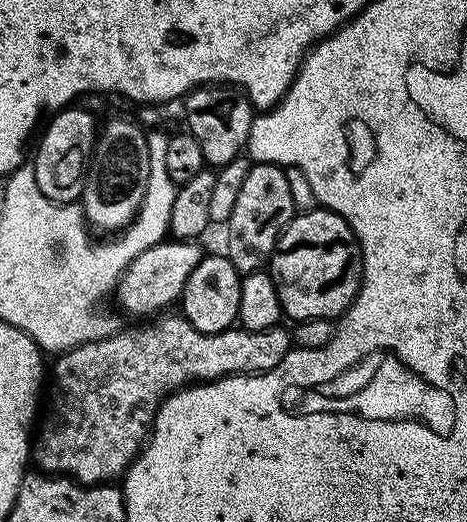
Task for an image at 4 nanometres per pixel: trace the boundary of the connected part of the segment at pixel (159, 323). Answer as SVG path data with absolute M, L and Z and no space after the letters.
M175 313L163 314L161 317L155 318L147 327L138 327L135 331L125 331L119 329L114 334L108 336L107 339L91 339L88 343L79 343L78 346L70 348L68 351L61 352L57 356L58 359L54 363L54 376L50 379L50 396L45 396L44 410L40 415L40 423L42 419L42 432L36 435L36 463L43 467L41 470L50 477L65 477L73 479L75 483L83 485L106 485L111 481L118 481L126 474L130 464L138 457L139 451L142 450L148 439L148 432L151 430L154 422L154 416L158 413L163 399L168 395L173 395L175 391L188 387L213 381L216 379L225 379L228 375L256 375L264 371L270 371L276 365L280 365L280 361L292 349L292 335L289 330L284 329L285 326L270 327L266 331L247 331L245 329L231 329L229 331L221 331L220 333L200 333L192 324L187 321L181 314Z

